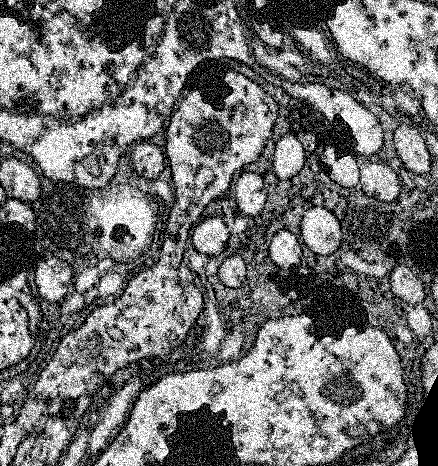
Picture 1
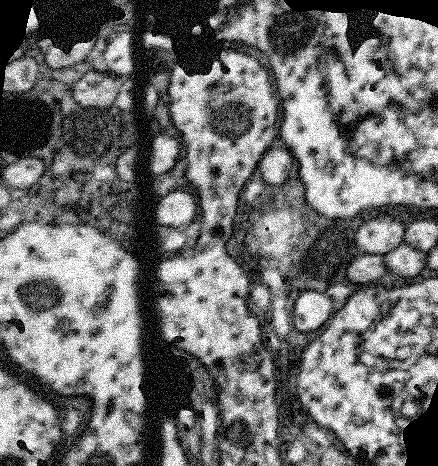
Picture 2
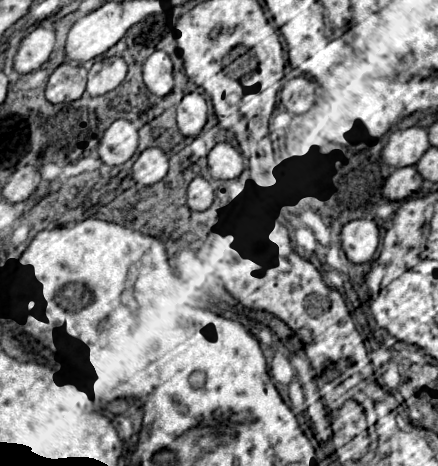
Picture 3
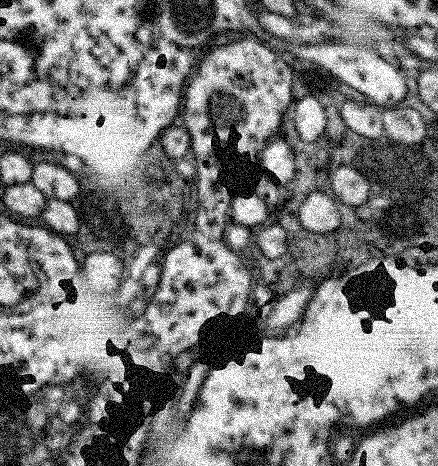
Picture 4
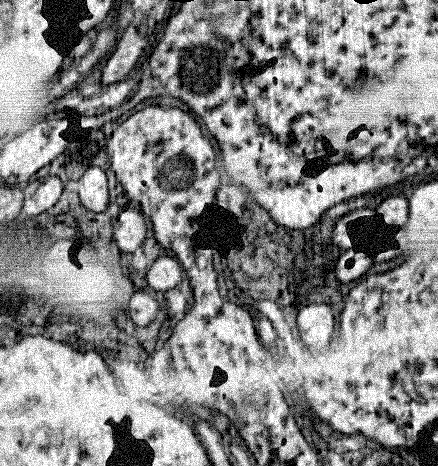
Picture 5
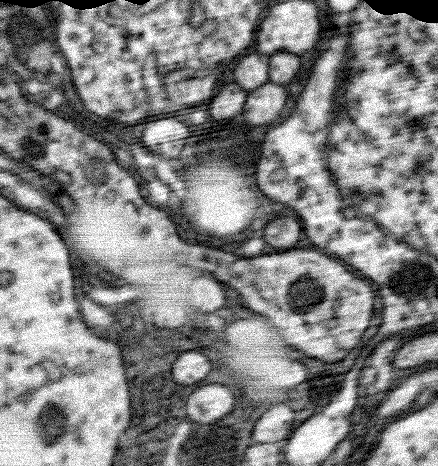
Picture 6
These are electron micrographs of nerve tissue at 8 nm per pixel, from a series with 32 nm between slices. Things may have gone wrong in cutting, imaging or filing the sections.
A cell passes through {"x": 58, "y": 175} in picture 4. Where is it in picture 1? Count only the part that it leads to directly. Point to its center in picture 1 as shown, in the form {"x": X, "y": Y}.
{"x": 21, "y": 183}

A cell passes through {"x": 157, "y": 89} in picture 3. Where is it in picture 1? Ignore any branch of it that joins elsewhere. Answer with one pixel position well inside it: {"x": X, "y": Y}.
{"x": 288, "y": 157}

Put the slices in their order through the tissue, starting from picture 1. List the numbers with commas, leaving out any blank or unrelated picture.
1, 6, 3, 2, 5, 4

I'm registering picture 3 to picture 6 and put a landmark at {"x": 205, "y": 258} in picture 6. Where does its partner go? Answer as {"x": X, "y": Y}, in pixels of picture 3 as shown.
{"x": 264, "y": 169}

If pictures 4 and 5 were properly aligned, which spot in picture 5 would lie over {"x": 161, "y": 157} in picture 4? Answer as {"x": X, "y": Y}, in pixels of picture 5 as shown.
{"x": 244, "y": 214}

